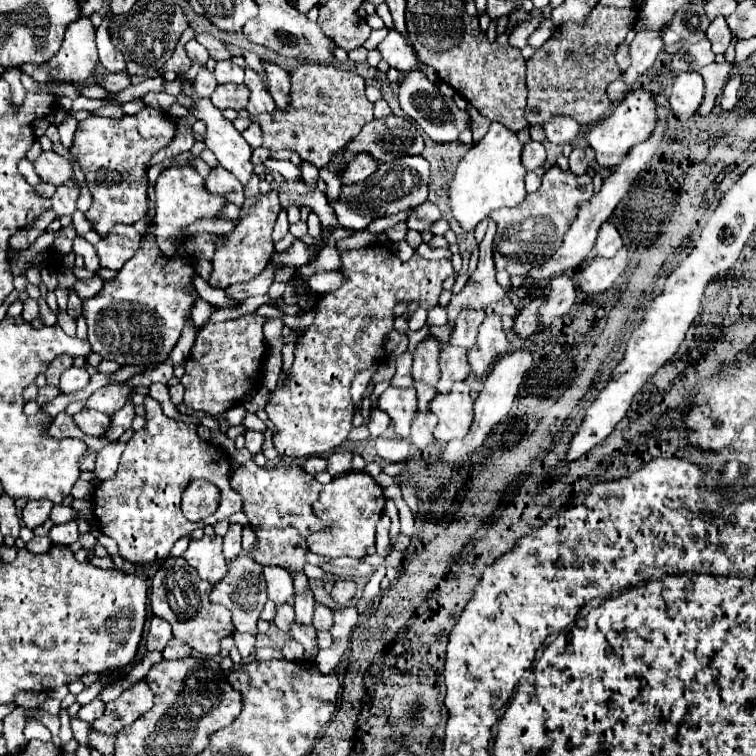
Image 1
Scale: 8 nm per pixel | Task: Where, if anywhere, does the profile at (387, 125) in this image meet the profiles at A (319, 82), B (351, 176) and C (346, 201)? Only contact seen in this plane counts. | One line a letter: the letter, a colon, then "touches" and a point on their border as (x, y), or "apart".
A: touches (359, 132)
B: touches (364, 152)
C: touches (406, 155)

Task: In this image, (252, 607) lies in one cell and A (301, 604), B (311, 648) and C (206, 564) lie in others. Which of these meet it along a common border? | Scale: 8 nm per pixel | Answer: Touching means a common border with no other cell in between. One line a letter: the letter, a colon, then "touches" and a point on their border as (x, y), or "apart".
A: apart
B: apart
C: touches (224, 576)

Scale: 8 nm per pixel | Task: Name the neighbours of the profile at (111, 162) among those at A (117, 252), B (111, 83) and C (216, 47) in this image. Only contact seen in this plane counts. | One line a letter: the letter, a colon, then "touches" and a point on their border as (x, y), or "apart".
A: touches (116, 224)
B: apart
C: apart

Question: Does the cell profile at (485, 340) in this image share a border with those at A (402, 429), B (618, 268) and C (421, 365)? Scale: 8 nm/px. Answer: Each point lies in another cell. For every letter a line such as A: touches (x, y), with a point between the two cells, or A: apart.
A: apart
B: apart
C: apart

